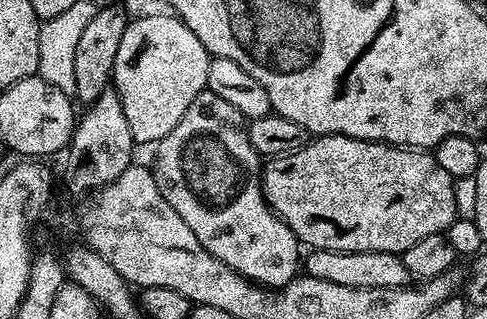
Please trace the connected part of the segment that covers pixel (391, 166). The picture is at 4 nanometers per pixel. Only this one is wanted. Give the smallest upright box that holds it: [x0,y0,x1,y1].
[262,135,458,255]

